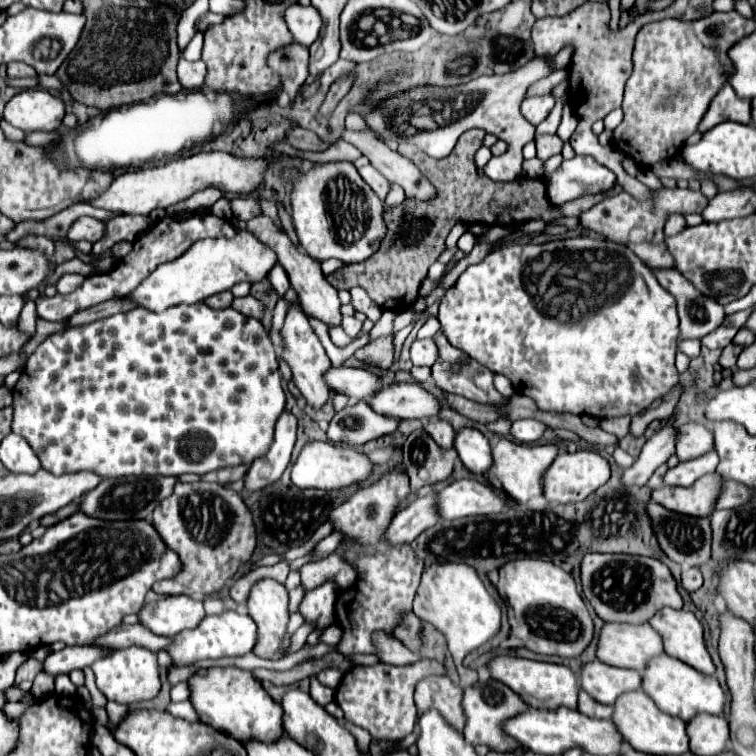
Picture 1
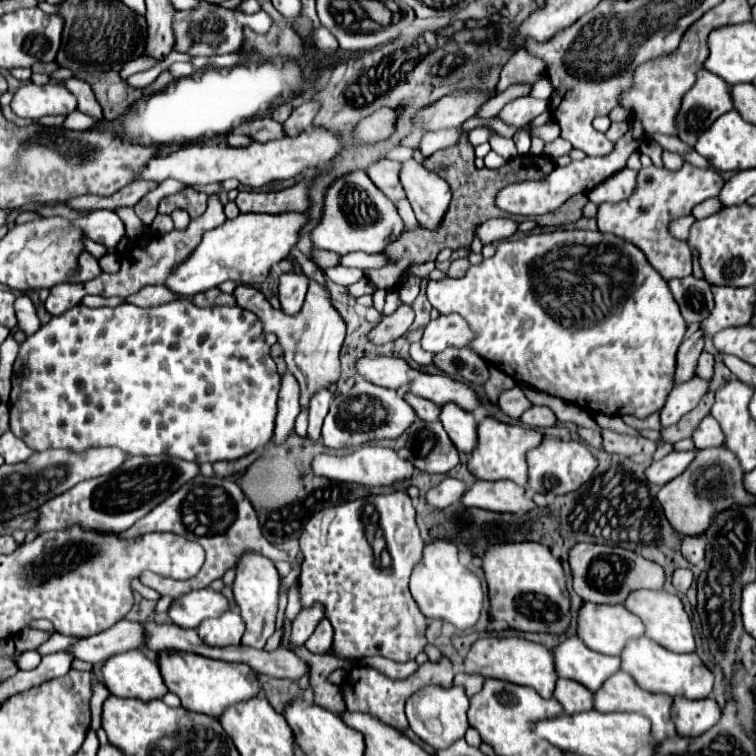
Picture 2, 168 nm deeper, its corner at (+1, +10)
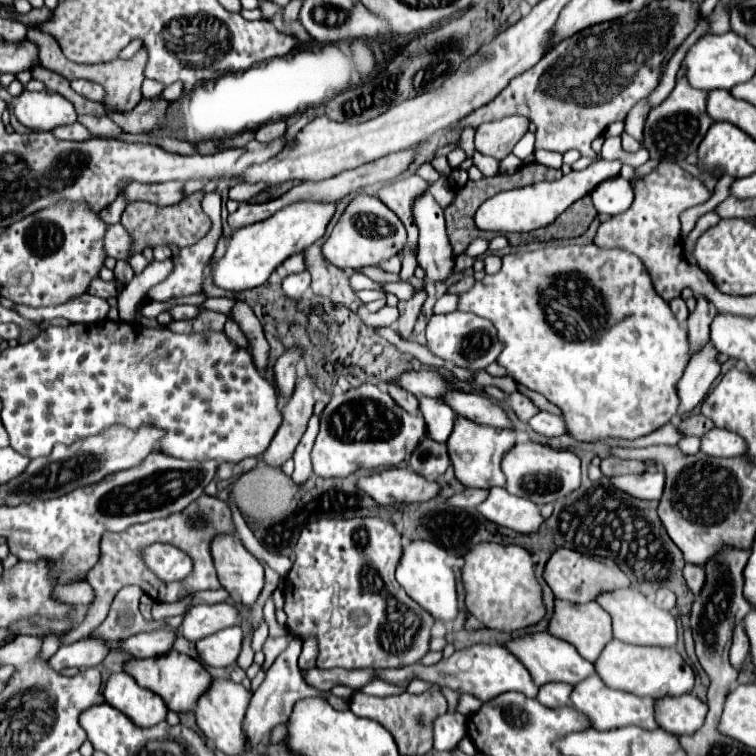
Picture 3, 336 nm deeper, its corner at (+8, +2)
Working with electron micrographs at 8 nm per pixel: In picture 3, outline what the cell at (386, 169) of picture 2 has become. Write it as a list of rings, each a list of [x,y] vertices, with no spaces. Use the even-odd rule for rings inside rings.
[[[408,176],[408,178],[400,178],[400,180],[394,180],[394,182],[388,182],[384,184],[376,196],[402,220],[402,224],[406,226],[406,232],[408,232],[408,242],[406,242],[406,248],[410,250],[416,250],[418,246],[418,228],[414,224],[414,218],[412,218],[412,200],[416,196],[420,196],[422,192],[428,190],[428,184],[420,178],[420,176]]]

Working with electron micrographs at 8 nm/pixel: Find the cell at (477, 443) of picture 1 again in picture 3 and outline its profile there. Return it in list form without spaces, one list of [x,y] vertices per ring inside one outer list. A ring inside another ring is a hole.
[[[420,398],[420,412],[426,420],[428,438],[444,444],[452,434],[456,412],[436,398]]]

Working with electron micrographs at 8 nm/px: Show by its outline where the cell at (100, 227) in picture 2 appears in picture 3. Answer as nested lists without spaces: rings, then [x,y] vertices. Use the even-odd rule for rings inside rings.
[[[112,224],[106,228],[104,234],[104,250],[108,256],[116,260],[128,260],[128,250],[130,250],[130,236],[120,224]]]

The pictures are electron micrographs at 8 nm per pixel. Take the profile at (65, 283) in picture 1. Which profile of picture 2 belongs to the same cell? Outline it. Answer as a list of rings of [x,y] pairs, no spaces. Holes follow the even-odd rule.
[[[87,252],[83,254],[83,258],[81,258],[81,262],[79,262],[79,274],[77,274],[77,278],[73,278],[73,280],[79,280],[79,282],[85,282],[85,280],[91,280],[93,276],[97,278],[99,274],[101,274],[101,268],[99,268],[99,264],[97,264],[97,260],[95,258],[91,258]]]

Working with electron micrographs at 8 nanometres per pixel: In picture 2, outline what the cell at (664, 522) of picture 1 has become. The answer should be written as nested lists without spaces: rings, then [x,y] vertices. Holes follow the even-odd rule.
[[[681,536],[683,540],[683,546],[681,546],[681,552],[685,556],[685,560],[693,566],[697,566],[703,556],[705,556],[705,538],[703,536]]]

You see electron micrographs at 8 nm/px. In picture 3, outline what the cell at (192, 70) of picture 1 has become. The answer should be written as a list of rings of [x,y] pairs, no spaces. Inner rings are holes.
[[[144,80],[144,84],[142,84],[142,94],[144,94],[144,98],[154,98],[154,96],[162,94],[164,88],[166,88],[166,86],[162,86],[162,82]]]

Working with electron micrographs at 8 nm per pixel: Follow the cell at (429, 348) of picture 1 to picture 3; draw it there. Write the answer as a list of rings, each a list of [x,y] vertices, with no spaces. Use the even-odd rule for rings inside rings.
[[[450,312],[450,314],[432,316],[426,326],[426,340],[428,340],[426,346],[434,356],[462,368],[472,366],[472,370],[486,368],[498,358],[502,350],[502,344],[496,338],[494,326],[486,322],[484,318],[478,318],[476,314],[470,314],[470,312]]]

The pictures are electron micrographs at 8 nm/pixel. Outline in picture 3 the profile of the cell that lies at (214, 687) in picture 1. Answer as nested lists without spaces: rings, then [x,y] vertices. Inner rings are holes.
[[[168,652],[164,656],[156,658],[144,658],[144,660],[130,660],[126,664],[126,672],[144,688],[156,692],[160,698],[164,698],[168,710],[174,712],[194,712],[198,706],[198,698],[210,688],[212,676],[202,666],[202,662],[180,654],[180,652]]]

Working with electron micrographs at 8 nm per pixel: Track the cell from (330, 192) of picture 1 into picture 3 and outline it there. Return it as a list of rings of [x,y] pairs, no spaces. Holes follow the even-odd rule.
[[[358,194],[340,216],[328,240],[322,244],[322,256],[338,268],[362,268],[378,264],[398,254],[406,244],[406,230],[400,218],[386,208],[376,196]]]

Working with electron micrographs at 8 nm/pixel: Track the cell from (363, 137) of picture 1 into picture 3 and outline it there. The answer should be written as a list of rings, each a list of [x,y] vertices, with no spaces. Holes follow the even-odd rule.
[[[426,190],[414,200],[414,222],[420,230],[418,266],[426,270],[426,280],[446,280],[454,268],[452,246],[444,228],[444,210]]]

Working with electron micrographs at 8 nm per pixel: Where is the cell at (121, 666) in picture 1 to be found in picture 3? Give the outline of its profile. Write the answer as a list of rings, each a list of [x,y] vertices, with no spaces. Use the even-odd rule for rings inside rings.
[[[116,672],[110,674],[104,686],[104,698],[110,706],[124,712],[136,726],[148,728],[166,718],[164,700],[148,688],[142,688],[130,674]]]

